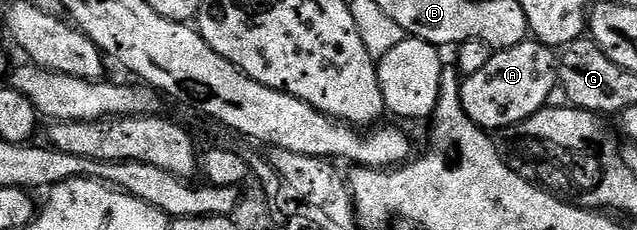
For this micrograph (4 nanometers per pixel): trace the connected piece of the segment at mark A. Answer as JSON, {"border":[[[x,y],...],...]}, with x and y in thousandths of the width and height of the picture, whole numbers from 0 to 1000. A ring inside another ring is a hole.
{"border":[[[826,178],[802,213],[776,222],[760,300],[752,300],[752,317],[744,326],[728,330],[724,435],[733,509],[739,509],[739,526],[746,526],[757,570],[769,578],[782,578],[791,552],[810,557],[867,435],[862,426],[868,391],[873,400],[878,378],[876,287],[878,257],[870,209],[841,178]]]}

